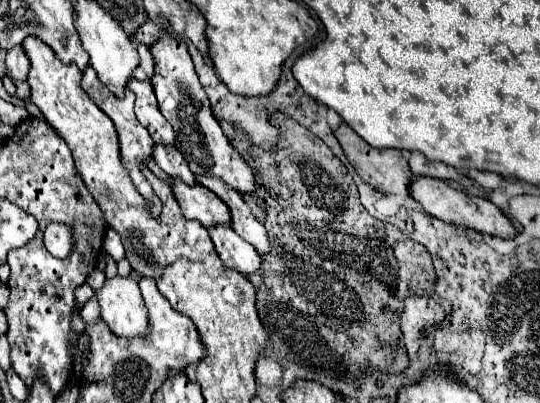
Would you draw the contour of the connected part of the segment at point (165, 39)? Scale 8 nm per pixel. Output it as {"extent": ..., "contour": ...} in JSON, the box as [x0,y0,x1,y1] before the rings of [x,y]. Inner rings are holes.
{"extent":[151,35,255,195],"contour":[[[161,35],[161,39],[155,45],[151,45],[151,55],[155,59],[155,75],[151,83],[159,101],[159,109],[173,125],[177,135],[175,147],[179,147],[179,153],[187,159],[191,171],[195,175],[219,177],[237,193],[251,195],[251,191],[255,191],[253,171],[241,159],[241,155],[231,147],[221,125],[215,121],[209,99],[193,69],[193,61],[187,51],[187,45],[183,41],[175,41],[169,35]]]}

